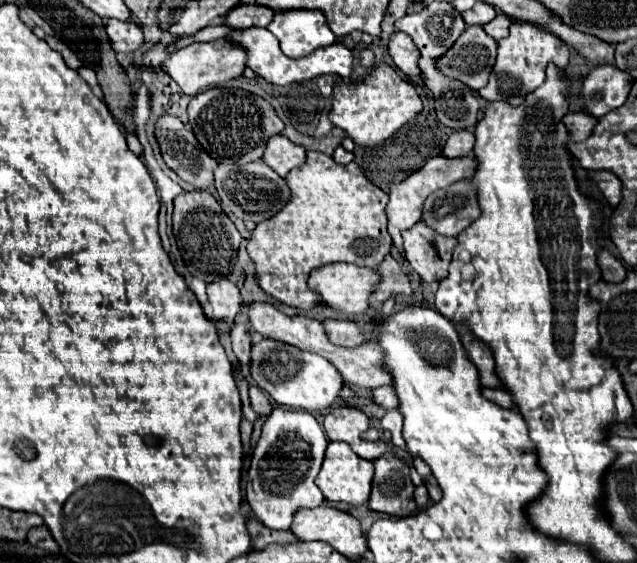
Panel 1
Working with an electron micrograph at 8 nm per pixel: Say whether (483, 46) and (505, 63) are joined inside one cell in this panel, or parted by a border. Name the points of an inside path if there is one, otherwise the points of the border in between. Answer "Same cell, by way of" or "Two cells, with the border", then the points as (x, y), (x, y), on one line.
Two cells, with the border (477, 93), (489, 82), (490, 74), (496, 63), (498, 42)

